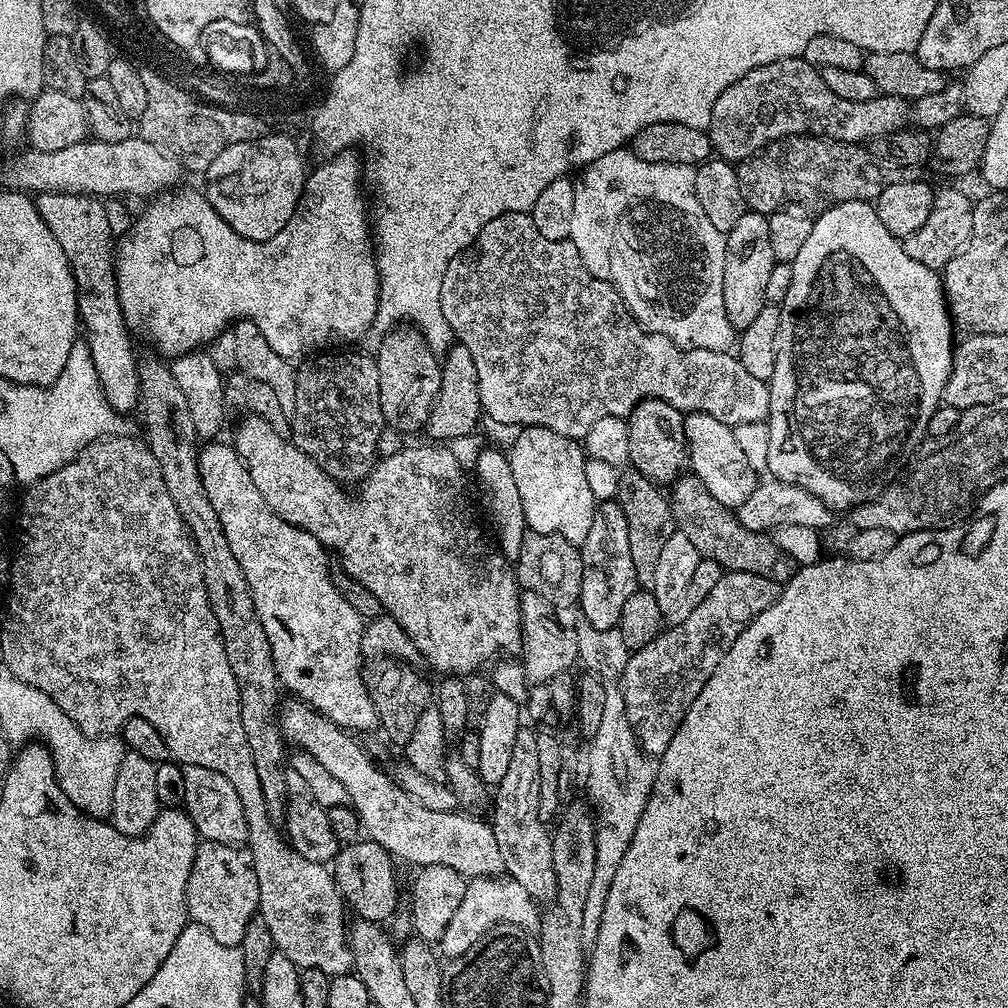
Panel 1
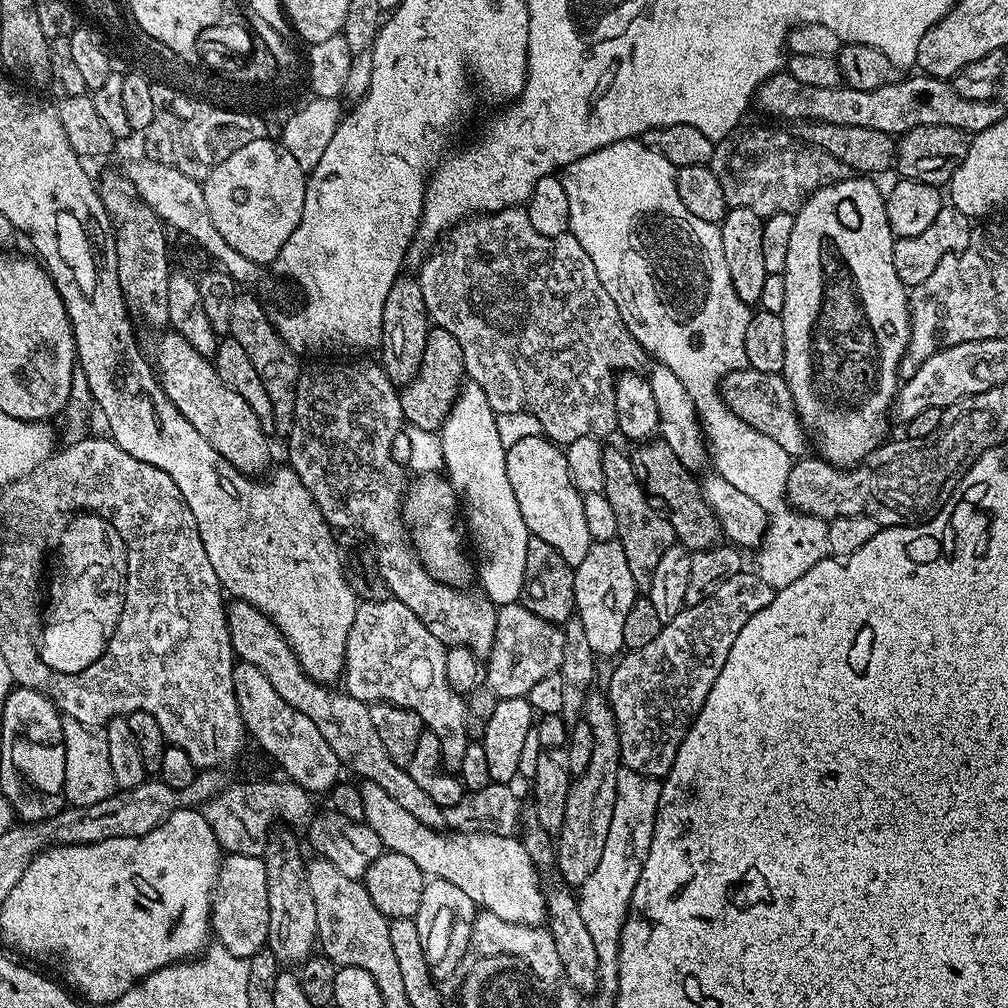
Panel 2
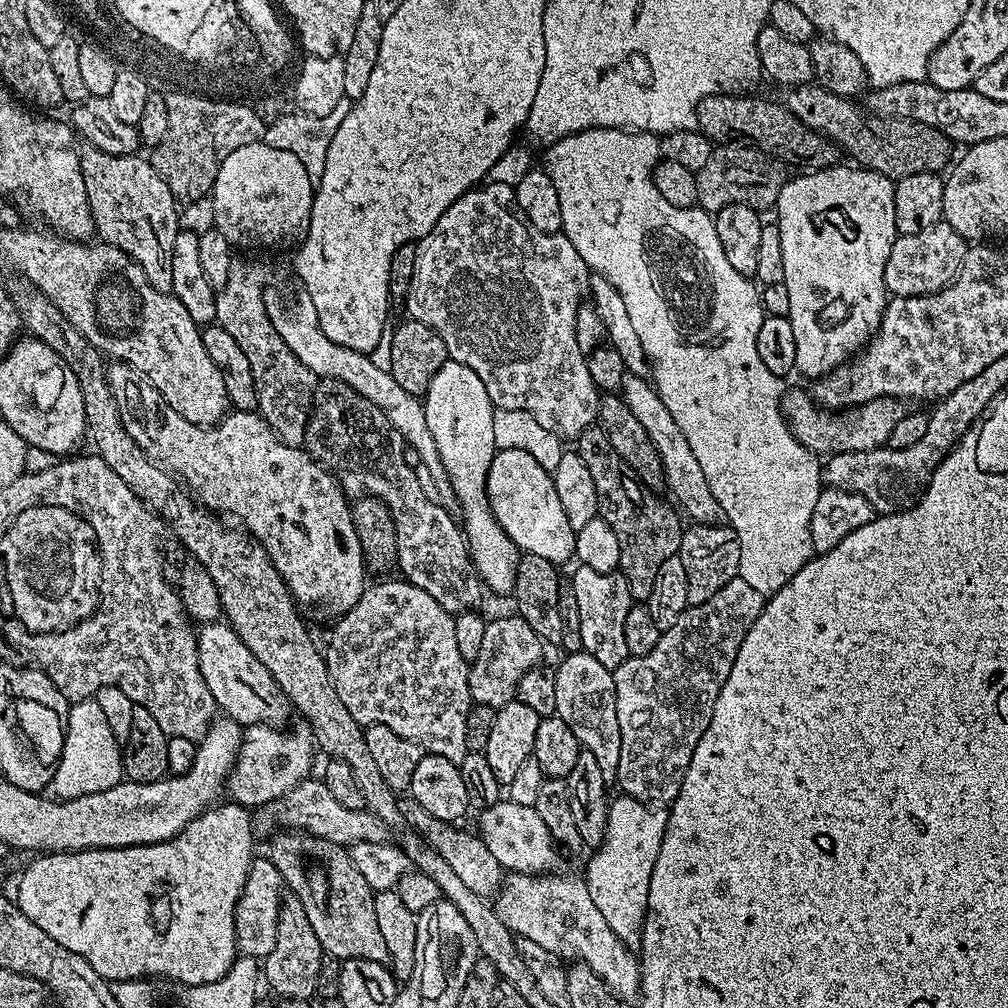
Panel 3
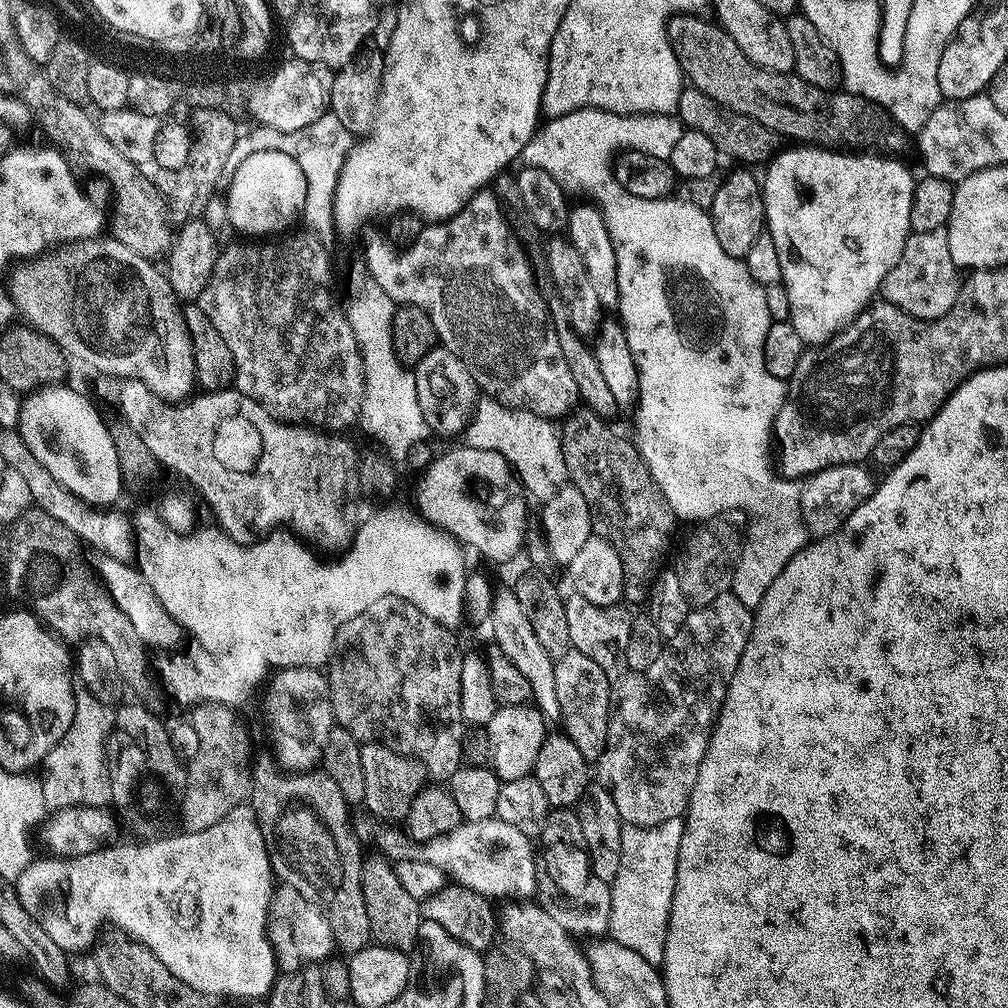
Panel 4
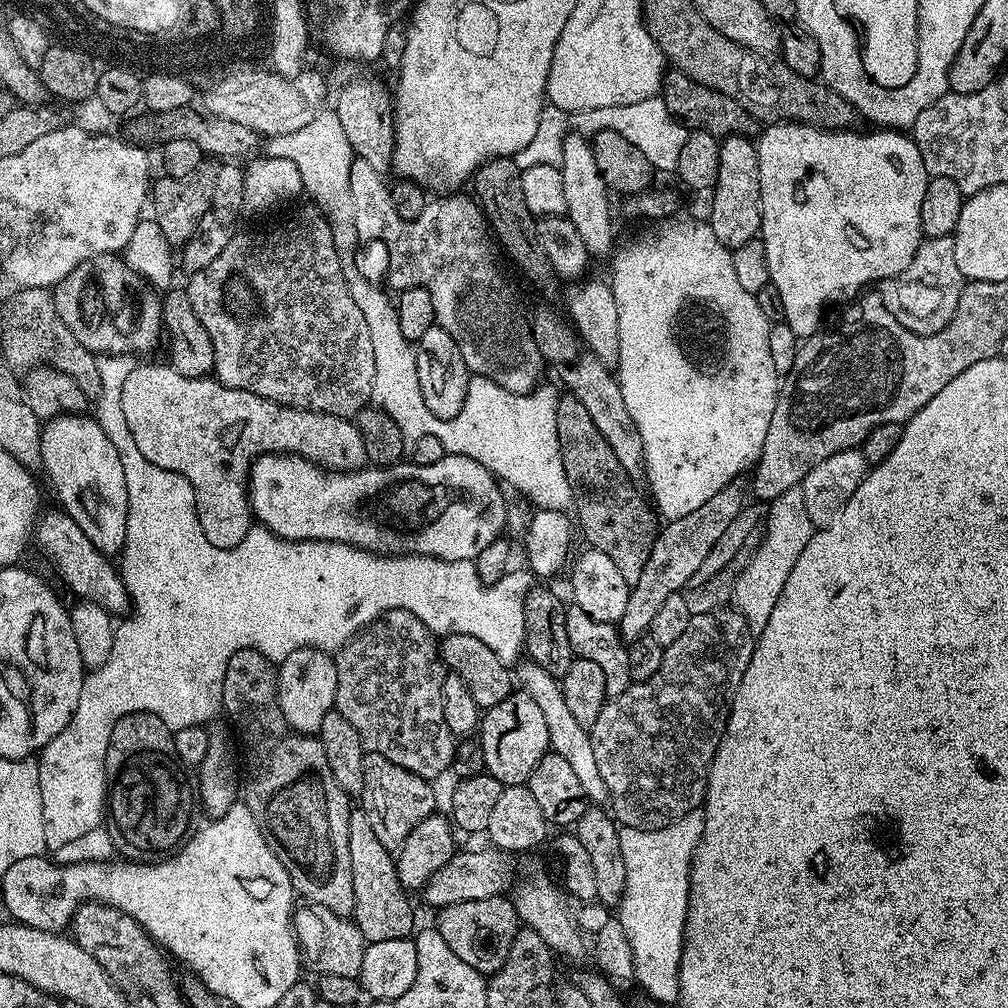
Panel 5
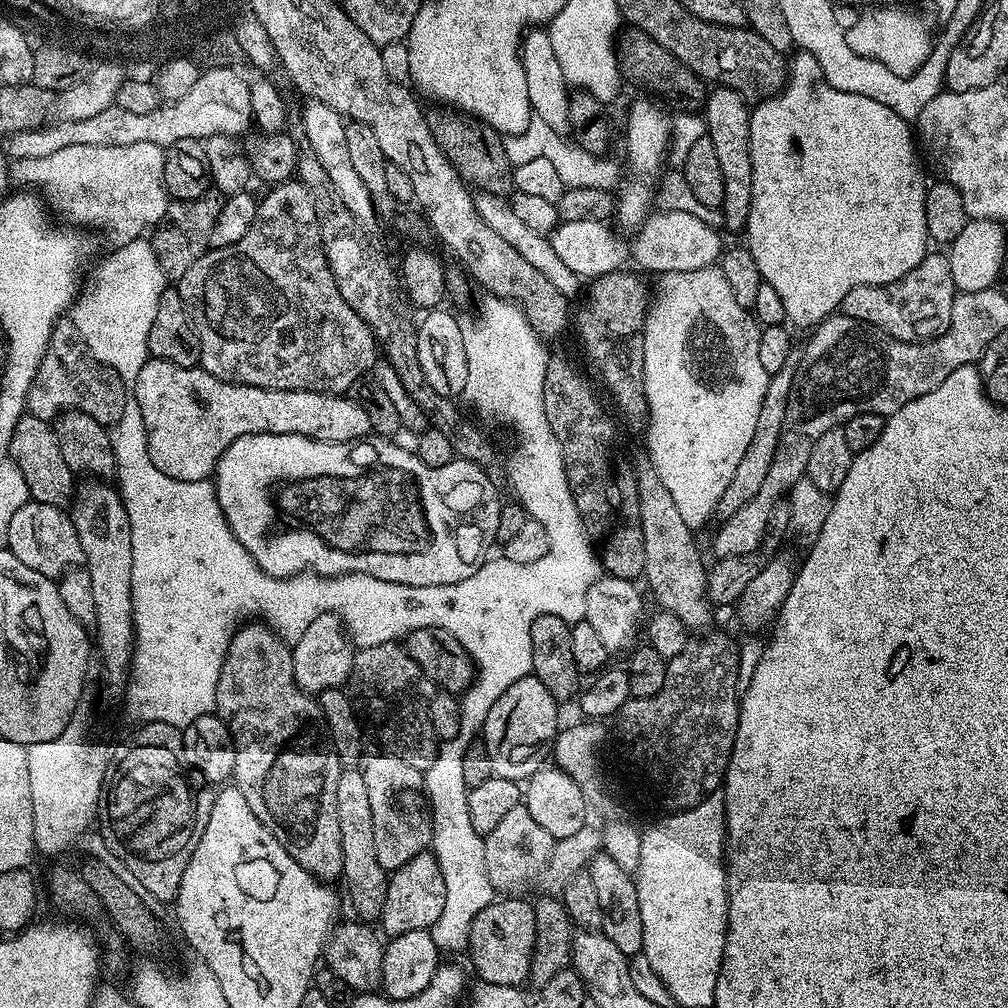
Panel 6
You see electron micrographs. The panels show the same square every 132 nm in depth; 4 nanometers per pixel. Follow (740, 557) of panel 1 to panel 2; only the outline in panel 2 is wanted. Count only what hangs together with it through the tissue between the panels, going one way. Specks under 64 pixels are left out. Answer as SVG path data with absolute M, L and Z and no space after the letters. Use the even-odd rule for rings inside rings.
M653 438L637 443L630 455L634 474L649 497L662 509L670 522L677 541L692 552L704 551L719 545L722 540L720 523L704 501L704 492L700 489L700 480L694 472L678 460L677 455L661 438Z

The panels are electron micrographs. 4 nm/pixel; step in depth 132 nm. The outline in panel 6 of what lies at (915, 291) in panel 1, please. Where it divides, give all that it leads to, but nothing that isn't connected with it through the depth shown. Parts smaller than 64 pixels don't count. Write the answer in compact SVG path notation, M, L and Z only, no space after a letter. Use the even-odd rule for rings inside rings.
M803 50L797 51L791 57L788 80L784 83L783 90L768 100L759 101L751 109L751 114L752 197L750 198L750 218L746 229L746 237L748 236L746 246L754 262L758 262L761 281L774 286L776 293L782 297L782 306L786 309L784 318L789 325L797 324L805 330L815 328L839 309L842 298L846 298L850 290L867 284L879 286L901 280L906 274L910 274L910 270L914 270L914 266L918 266L918 262L922 262L924 256L928 255L930 241L926 230L926 210L924 209L925 169L922 167L922 156L918 151L918 144L914 139L914 132L909 121L894 114L890 106L882 102L874 102L874 98L866 98L862 94L850 94L846 90L838 90L830 86L830 82L826 82L822 66L818 66L818 58L814 58L814 54Z

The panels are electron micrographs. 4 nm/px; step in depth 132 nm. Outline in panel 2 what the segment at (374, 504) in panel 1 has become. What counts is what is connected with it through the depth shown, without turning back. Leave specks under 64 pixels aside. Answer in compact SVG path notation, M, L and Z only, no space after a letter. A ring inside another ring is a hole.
M171 330L163 335L156 344L154 368L166 398L170 398L182 418L186 418L186 422L190 422L190 426L194 426L194 430L198 430L198 434L202 434L202 438L206 438L206 442L210 442L210 446L214 446L214 450L218 450L218 454L230 462L230 466L250 477L267 473L272 448L264 433L265 425L258 414L250 410L246 398L223 384L216 373L215 363L209 357L198 354L198 350L194 350L186 338ZM437 473L417 475L405 491L402 519L410 543L427 572L452 588L467 589L471 585L468 583L474 580L474 564L464 553L466 540L458 523L458 501L451 482Z

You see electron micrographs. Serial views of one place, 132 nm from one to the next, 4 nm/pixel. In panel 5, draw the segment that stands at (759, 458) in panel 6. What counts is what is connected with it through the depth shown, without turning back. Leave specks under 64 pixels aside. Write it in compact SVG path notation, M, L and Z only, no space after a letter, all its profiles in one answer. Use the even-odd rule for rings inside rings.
M740 482L726 485L714 498L702 502L698 510L690 510L690 514L682 514L669 519L668 524L656 533L656 541L650 550L650 558L646 558L646 567L638 582L631 585L629 601L622 618L618 623L618 636L625 645L630 645L638 638L649 635L655 616L662 607L662 602L670 598L670 594L683 592L687 582L698 571L698 566L705 561L712 548L722 538L727 526L733 522L746 503L746 488Z

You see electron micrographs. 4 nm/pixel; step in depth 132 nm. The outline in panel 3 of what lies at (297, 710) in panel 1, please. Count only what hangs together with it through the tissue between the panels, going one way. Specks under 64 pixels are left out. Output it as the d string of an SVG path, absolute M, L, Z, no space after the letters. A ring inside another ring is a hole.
M513 872L503 877L503 884L494 896L494 907L498 918L506 922L512 935L517 938L530 938L537 946L550 950L550 954L560 957L565 962L579 962L590 966L594 974L598 974L606 982L606 986L622 1001L635 1001L640 994L640 961L633 949L624 945L606 926L606 918L602 918L598 906L594 906L594 898L590 898L587 879L575 880L572 876L552 876L556 874L529 874Z

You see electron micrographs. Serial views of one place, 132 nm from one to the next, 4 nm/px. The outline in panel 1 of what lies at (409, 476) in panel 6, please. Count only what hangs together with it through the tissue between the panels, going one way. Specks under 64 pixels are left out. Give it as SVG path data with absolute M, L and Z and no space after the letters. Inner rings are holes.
M524 426L506 455L521 494L527 527L542 534L558 534L577 546L583 544L598 501L586 482L586 453L581 441L554 434L549 428Z

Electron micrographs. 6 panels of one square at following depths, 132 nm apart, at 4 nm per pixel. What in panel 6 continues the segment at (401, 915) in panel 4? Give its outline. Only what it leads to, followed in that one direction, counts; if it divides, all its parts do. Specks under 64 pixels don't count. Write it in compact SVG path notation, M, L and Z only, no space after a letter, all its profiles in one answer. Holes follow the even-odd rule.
M356 766L343 769L338 778L336 791L338 806L338 830L342 838L342 884L348 887L348 900L356 907L357 917L379 917L386 902L389 873L378 866L378 857L374 851L374 814L370 810L370 797L366 795L366 778Z

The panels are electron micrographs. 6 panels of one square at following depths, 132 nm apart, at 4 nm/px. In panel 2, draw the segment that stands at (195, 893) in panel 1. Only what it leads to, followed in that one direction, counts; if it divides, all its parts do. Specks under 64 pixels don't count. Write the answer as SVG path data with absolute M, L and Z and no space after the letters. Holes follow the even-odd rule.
M225 855L220 861L216 891L212 893L211 935L230 954L247 960L267 945L270 930L270 897L266 894L263 856Z

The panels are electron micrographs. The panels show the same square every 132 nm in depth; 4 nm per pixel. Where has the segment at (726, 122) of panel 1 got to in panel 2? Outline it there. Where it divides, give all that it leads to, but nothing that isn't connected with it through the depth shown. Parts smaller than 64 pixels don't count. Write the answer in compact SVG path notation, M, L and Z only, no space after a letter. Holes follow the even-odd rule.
M781 70L756 91L754 104L766 115L777 116L780 120L830 122L834 126L866 126L866 130L882 130L890 137L909 132L918 126L950 126L975 134L994 126L994 122L1006 114L1005 105L999 99L962 98L948 80L915 75L909 80L908 77L901 78L893 84L878 86L878 90L858 90L847 86L802 86L798 78Z

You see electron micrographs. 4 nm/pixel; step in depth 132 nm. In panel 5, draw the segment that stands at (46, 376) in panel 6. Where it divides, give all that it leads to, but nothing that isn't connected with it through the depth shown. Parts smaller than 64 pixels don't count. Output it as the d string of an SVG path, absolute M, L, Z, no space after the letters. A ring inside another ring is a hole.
M22 288L12 292L4 308L4 356L9 368L31 370L37 366L56 368L62 374L70 374L78 382L78 390L89 398L100 393L102 381L98 374L96 356L62 322L56 309L53 293L46 288Z

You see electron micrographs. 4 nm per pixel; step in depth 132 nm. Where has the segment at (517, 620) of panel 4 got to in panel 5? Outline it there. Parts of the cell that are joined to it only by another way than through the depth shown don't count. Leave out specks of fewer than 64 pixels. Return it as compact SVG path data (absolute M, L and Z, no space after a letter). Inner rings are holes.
M535 662L527 663L523 666L521 672L518 672L518 678L519 681L521 678L524 682L524 690L530 693L542 709L543 718L546 719L548 741L551 749L562 754L566 758L566 762L570 762L573 771L581 779L582 788L586 790L589 801L596 806L607 805L610 802L609 790L598 771L598 762L595 761L594 757L591 733L571 713L570 706L566 703L561 681L557 677L550 675L540 664Z

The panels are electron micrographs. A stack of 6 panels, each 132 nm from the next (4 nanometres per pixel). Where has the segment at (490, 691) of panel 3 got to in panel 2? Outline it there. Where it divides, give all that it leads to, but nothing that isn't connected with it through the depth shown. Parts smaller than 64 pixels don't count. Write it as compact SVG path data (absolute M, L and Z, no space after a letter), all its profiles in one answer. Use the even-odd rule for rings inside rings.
M527 603L502 605L496 610L496 633L492 652L486 658L486 688L493 692L493 697L527 697L528 691L537 682L542 682L550 674L559 672L562 666L564 630L561 625L546 622L538 618Z

